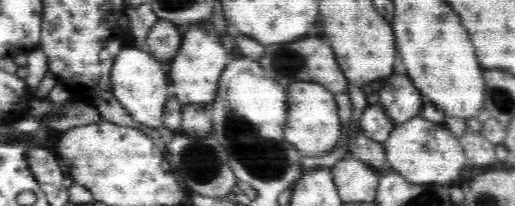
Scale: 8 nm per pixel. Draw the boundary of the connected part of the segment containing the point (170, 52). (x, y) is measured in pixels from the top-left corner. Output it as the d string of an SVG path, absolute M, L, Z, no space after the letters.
M159 20L148 32L145 50L162 63L170 63L180 51L182 39L183 37L176 29L176 25Z

